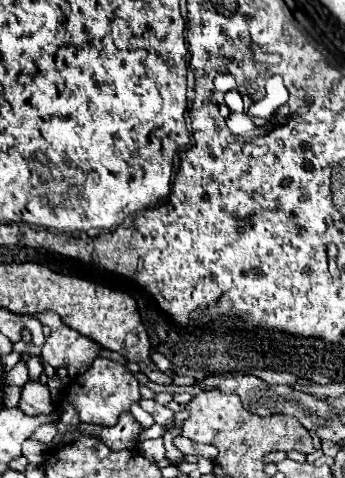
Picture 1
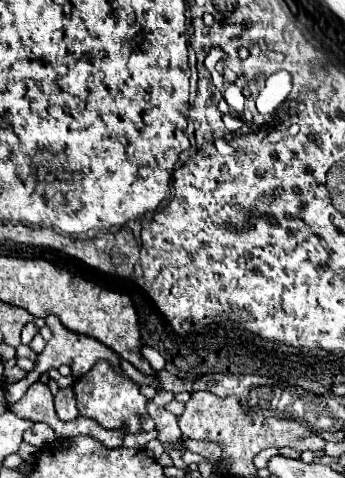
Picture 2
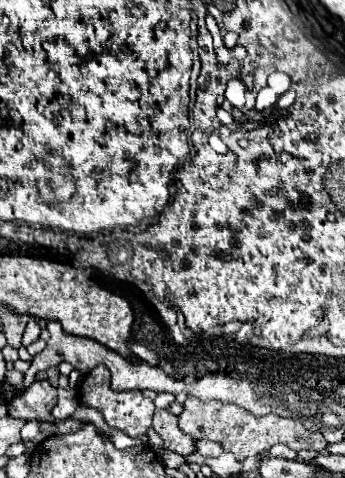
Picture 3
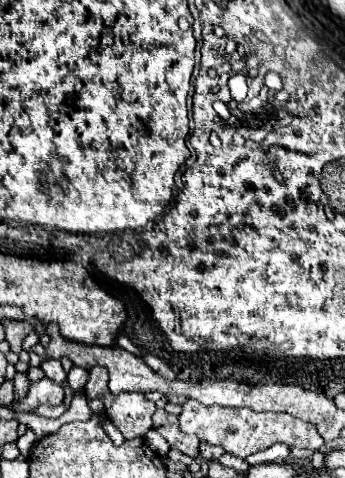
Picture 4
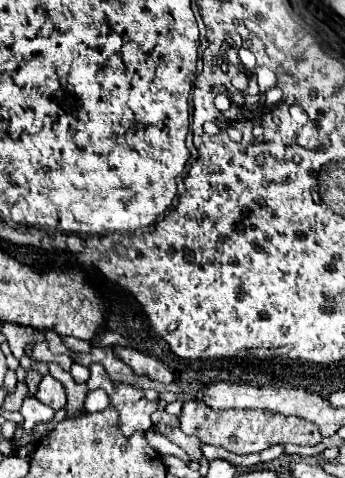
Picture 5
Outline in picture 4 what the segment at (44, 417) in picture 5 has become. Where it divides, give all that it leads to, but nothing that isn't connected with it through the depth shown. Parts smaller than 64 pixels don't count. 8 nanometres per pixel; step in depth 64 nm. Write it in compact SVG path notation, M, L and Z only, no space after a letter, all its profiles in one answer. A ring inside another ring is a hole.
M62 402L60 406L36 408L36 412L34 412L34 414L38 414L38 416L46 416L46 418L58 418L58 416L62 416L66 410L68 410L68 404L66 404L66 402ZM29 428L26 433L20 436L16 441L20 453L24 456L32 454L37 443L38 438L31 428Z

